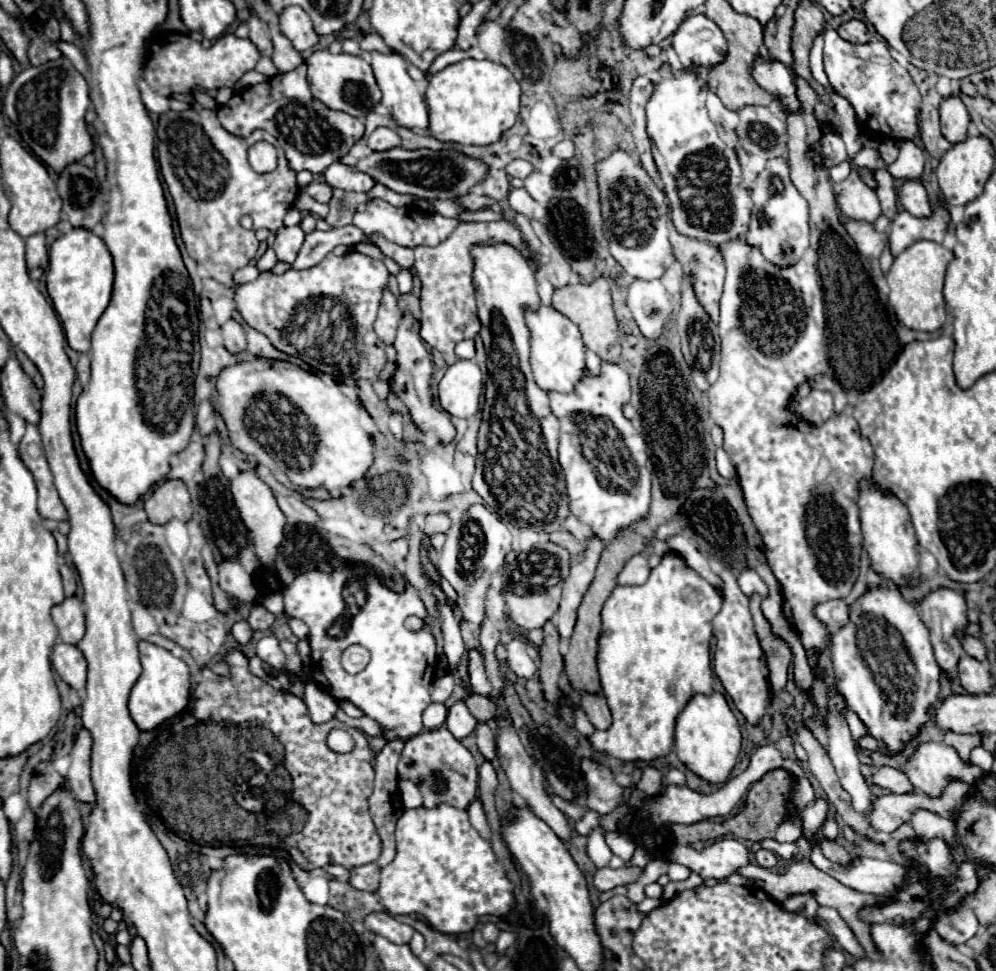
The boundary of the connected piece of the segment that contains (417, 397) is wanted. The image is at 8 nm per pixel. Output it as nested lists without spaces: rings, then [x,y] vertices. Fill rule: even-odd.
[[[403,315],[401,319],[401,325],[399,325],[399,331],[397,331],[397,339],[393,343],[393,347],[397,349],[397,369],[393,373],[393,391],[395,395],[405,403],[415,427],[423,433],[433,433],[435,439],[443,445],[449,445],[455,441],[455,435],[457,435],[457,429],[455,425],[451,423],[449,415],[439,411],[433,403],[433,391],[431,391],[431,383],[433,383],[433,357],[431,353],[425,349],[423,345],[423,339],[419,337],[419,333],[413,329],[413,317],[409,315]]]

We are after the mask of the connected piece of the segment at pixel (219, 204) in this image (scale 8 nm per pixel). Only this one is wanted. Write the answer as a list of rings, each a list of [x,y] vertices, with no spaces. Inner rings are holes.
[[[191,107],[187,111],[175,113],[175,111],[167,111],[161,115],[161,119],[157,121],[157,137],[161,139],[161,145],[157,147],[157,155],[161,157],[161,175],[167,183],[167,189],[173,197],[175,203],[175,211],[177,211],[177,221],[179,221],[179,229],[181,229],[181,239],[187,247],[189,257],[193,257],[197,263],[205,265],[205,269],[209,271],[209,275],[223,283],[225,287],[235,287],[233,283],[233,273],[241,267],[245,267],[257,253],[257,237],[255,231],[257,229],[281,229],[283,225],[283,217],[287,213],[289,207],[293,207],[299,187],[297,187],[297,173],[293,169],[289,169],[285,151],[281,149],[279,141],[267,133],[267,131],[253,131],[249,137],[237,137],[233,133],[229,133],[227,129],[223,129],[223,125],[217,121],[215,111],[209,109],[201,109],[201,107]],[[257,141],[269,141],[277,147],[279,153],[279,167],[277,171],[271,173],[255,173],[247,161],[247,151],[253,143]],[[181,179],[189,179],[189,191],[183,187]],[[243,215],[251,215],[253,219],[253,229],[245,231],[239,225],[239,219]]]

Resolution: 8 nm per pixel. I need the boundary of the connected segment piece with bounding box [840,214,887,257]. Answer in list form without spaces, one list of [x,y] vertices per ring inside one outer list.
[[[840,214],[841,221],[845,223],[846,230],[853,237],[853,241],[857,243],[857,249],[865,255],[865,257],[879,257],[887,235],[885,233],[877,233],[873,229],[871,223],[863,223],[863,221],[849,221],[846,217]]]

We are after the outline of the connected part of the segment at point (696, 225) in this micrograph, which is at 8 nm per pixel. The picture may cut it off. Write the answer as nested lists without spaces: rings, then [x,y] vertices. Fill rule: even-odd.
[[[669,63],[659,67],[661,81],[647,103],[647,133],[653,147],[653,159],[665,183],[665,195],[673,207],[673,223],[679,233],[721,245],[745,235],[751,197],[741,185],[741,167],[733,149],[719,137],[717,125],[709,119],[701,101],[705,87],[701,69],[681,69],[675,73]]]

